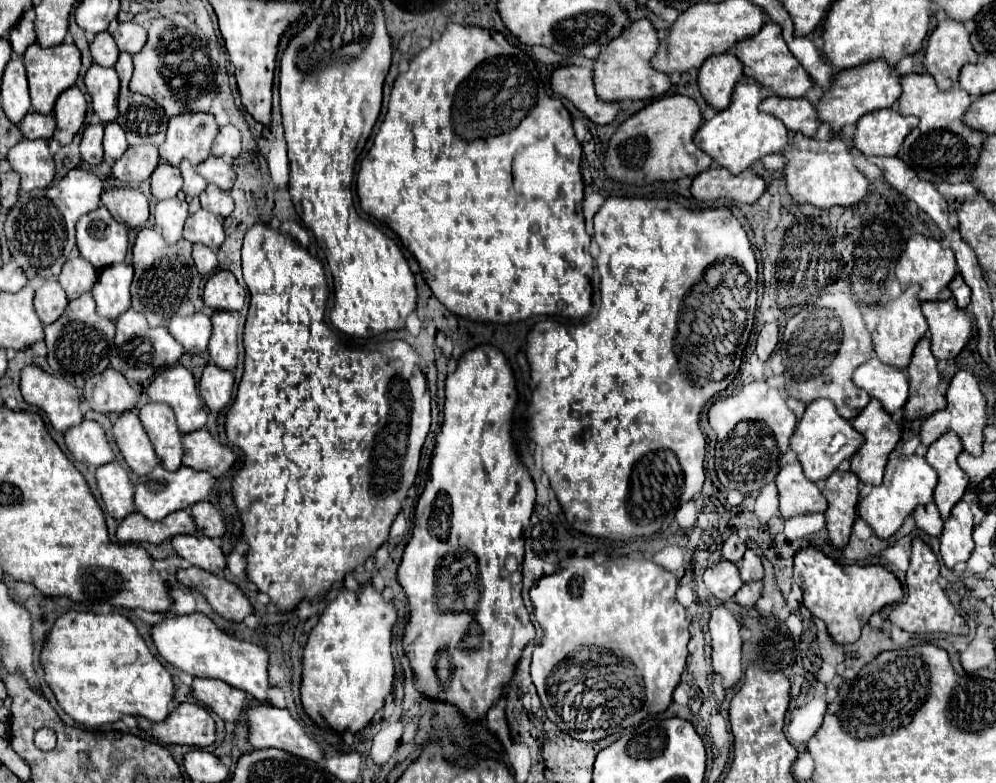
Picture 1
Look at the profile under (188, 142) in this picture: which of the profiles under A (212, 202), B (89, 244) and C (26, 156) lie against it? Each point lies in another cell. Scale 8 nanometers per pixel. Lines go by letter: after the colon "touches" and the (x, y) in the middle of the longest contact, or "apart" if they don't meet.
A: apart
B: apart
C: apart

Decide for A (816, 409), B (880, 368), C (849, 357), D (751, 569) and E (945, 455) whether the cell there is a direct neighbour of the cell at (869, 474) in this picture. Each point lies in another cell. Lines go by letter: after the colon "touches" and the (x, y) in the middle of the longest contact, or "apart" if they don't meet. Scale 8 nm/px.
A: touches (860, 434)
B: touches (881, 405)
C: touches (862, 409)
D: apart
E: apart

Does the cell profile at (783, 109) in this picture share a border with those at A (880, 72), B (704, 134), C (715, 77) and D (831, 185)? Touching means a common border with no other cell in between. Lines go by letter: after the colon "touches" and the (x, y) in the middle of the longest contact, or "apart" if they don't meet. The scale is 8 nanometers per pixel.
A: touches (817, 113)
B: touches (774, 116)
C: apart
D: touches (802, 134)

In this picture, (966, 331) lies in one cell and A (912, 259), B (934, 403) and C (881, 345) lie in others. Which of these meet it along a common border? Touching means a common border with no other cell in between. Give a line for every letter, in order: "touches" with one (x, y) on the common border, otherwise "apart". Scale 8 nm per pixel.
A: touches (929, 300)
B: touches (930, 348)
C: touches (924, 318)

